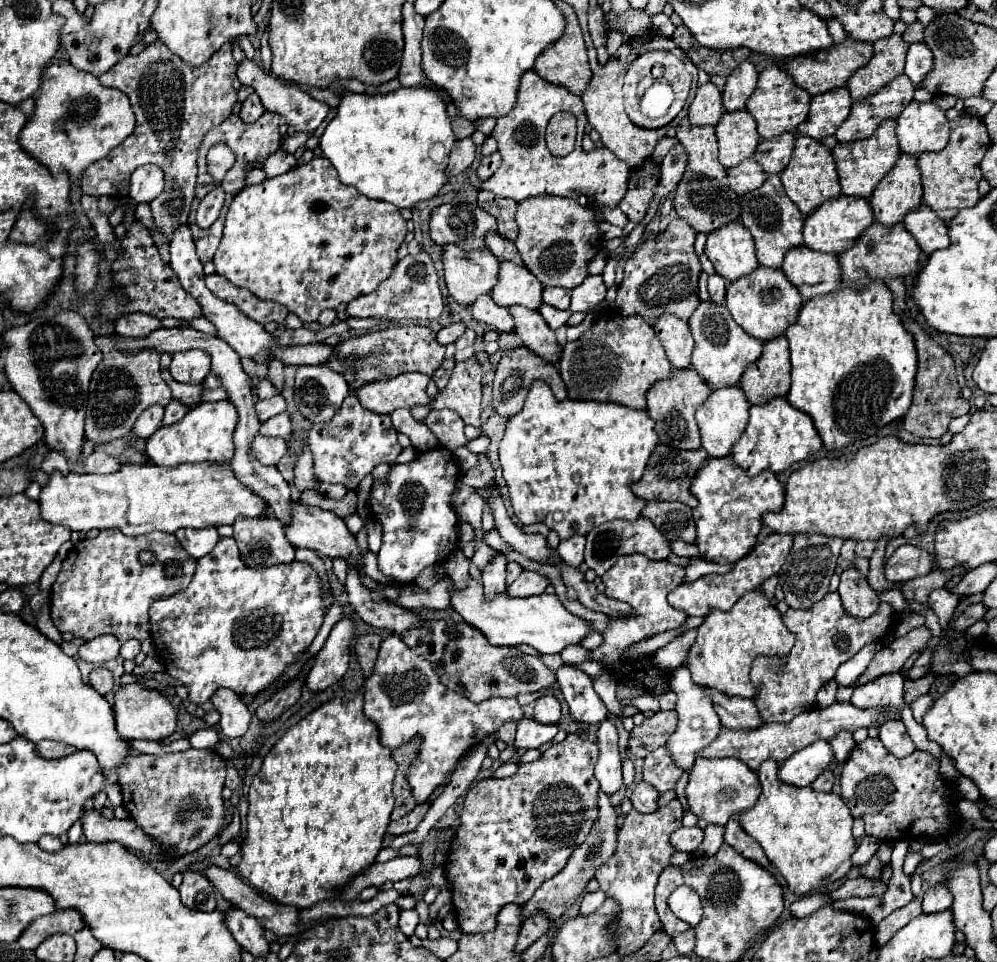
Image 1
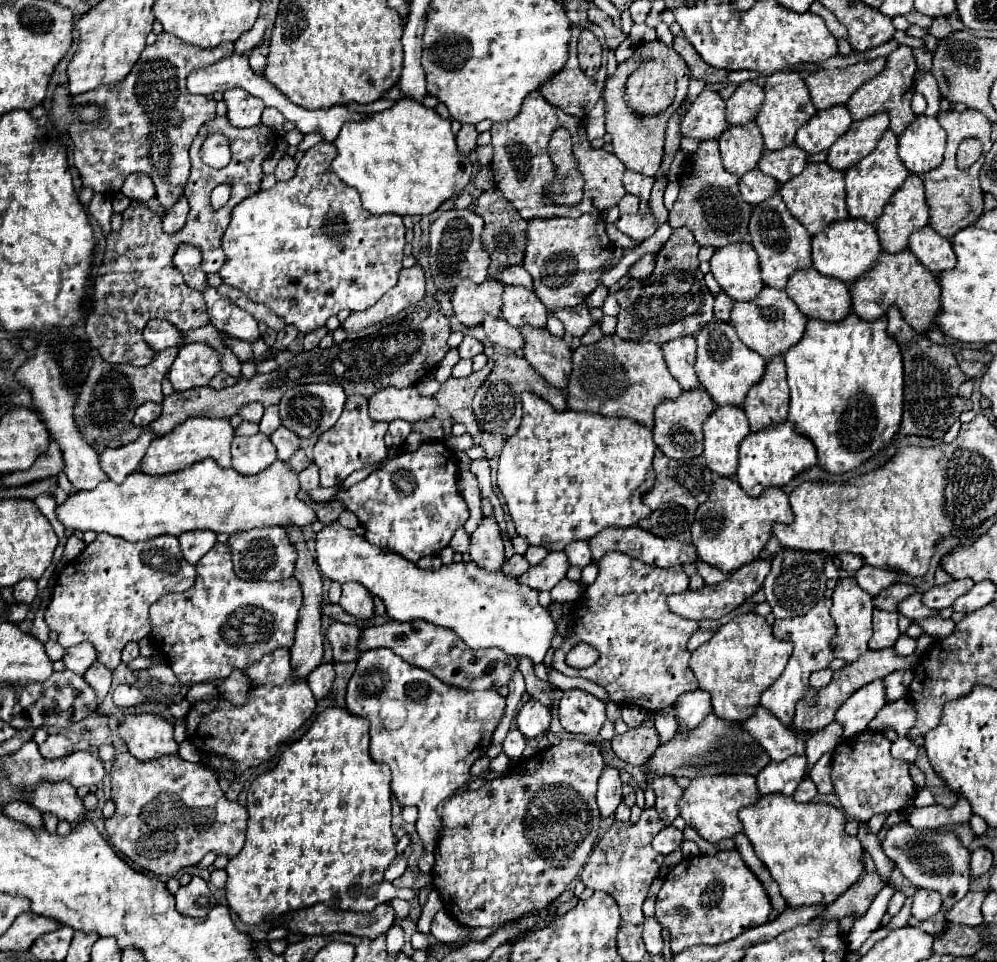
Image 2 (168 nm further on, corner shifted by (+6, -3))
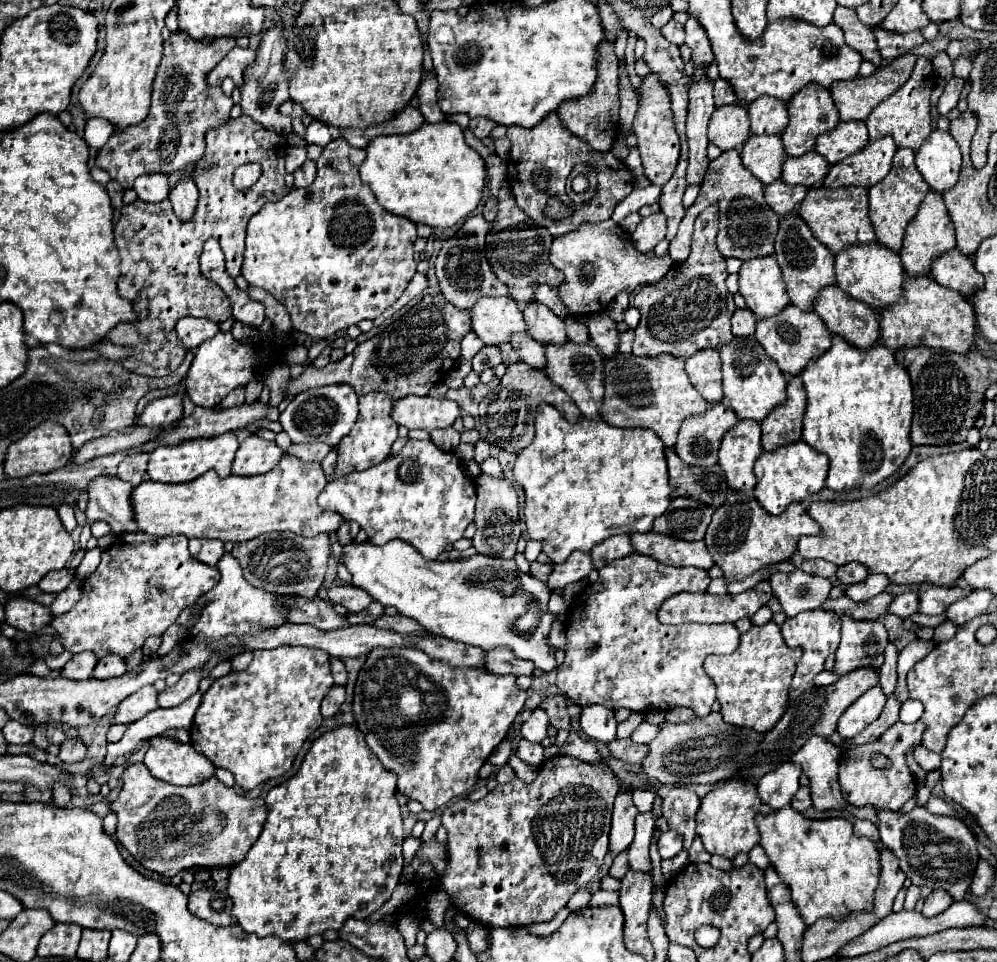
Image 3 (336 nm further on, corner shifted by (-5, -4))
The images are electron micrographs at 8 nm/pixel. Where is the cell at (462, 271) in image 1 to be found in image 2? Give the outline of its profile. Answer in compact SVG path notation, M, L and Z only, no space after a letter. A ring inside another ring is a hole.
M463 278L455 292L451 294L453 314L463 326L479 326L485 316L501 316L501 294L503 284L499 280L487 278L483 284L473 284Z

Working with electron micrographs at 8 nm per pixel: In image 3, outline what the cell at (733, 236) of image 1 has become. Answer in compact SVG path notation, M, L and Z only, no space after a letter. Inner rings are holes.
M772 255L742 261L738 285L740 295L746 299L746 307L758 315L758 319L772 317L790 303L780 267Z

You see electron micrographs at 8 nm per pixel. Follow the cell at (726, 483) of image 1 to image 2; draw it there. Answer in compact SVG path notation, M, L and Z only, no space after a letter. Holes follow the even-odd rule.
M719 478L713 484L713 490L707 502L703 502L703 506L695 512L695 522L691 526L693 544L697 548L699 560L705 562L701 564L697 560L695 566L701 578L705 580L705 584L711 584L711 586L721 584L723 580L731 576L725 572L733 572L739 566L757 560L759 552L765 548L773 532L773 524L777 522L783 522L783 524L793 522L789 498L781 488L767 488L759 498L749 498L737 482L733 482L731 478ZM709 564L715 568L711 568ZM717 568L723 572L719 572Z

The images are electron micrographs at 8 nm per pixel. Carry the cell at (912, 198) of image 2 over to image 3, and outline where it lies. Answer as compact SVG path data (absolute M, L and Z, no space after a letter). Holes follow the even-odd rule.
M930 189L918 207L918 213L908 223L906 233L904 233L904 241L902 241L902 249L900 249L900 259L902 259L904 271L914 277L926 275L926 273L930 273L930 261L936 255L952 249L952 247L956 247L956 239L954 239L954 227L950 227L950 215L944 207L942 195Z

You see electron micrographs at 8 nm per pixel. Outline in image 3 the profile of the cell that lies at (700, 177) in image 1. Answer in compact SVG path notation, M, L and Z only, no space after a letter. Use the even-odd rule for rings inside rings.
M736 149L724 151L718 159L710 161L704 181L700 185L700 193L692 207L686 209L686 215L680 223L676 237L670 241L670 257L680 263L688 257L690 241L692 241L692 227L694 219L710 205L718 207L720 215L720 229L718 229L718 251L724 257L760 257L772 253L772 239L778 231L778 215L764 203L764 185L740 163L740 153Z

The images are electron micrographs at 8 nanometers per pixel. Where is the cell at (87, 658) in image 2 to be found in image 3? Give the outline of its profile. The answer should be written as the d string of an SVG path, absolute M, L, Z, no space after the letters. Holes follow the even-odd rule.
M82 651L72 655L72 659L64 665L62 675L72 677L72 679L90 679L92 671L98 663L98 657L92 651Z

